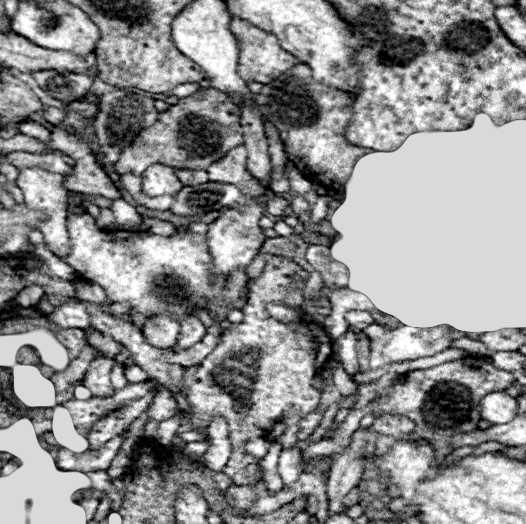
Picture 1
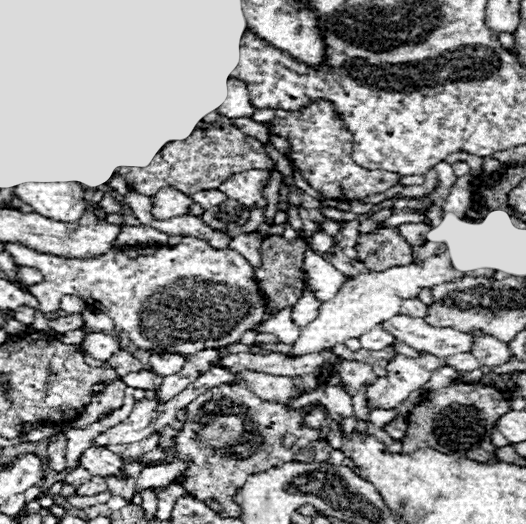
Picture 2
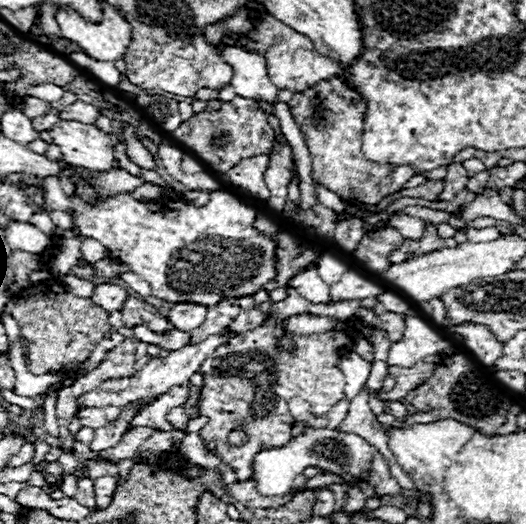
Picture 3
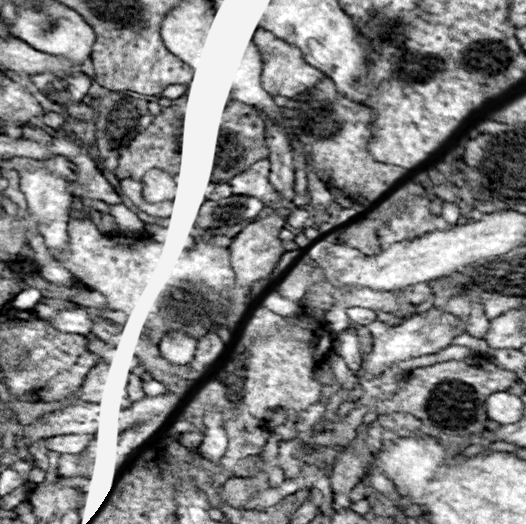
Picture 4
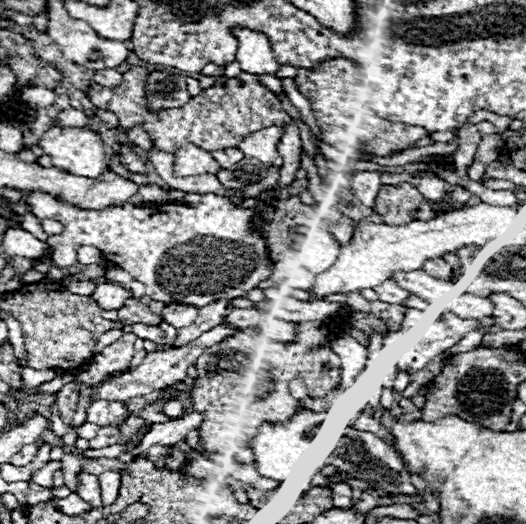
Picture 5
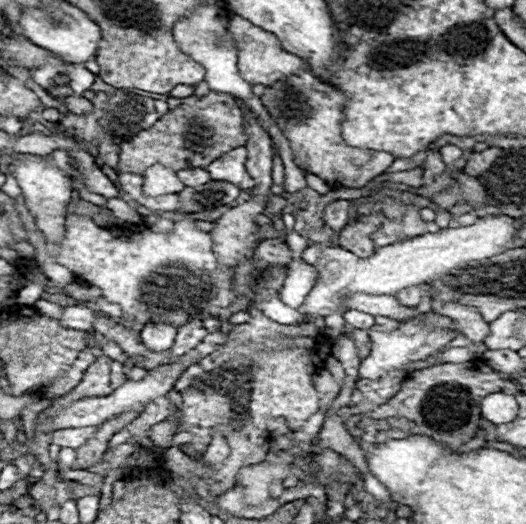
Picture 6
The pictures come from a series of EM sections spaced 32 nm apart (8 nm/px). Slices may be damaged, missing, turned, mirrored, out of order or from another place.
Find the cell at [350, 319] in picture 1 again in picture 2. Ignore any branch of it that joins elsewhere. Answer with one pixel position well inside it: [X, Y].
[376, 340]

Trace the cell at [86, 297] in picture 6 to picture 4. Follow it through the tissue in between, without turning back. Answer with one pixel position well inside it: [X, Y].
[87, 299]

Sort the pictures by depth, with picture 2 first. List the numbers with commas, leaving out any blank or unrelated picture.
2, 5, 3, 6, 4, 1

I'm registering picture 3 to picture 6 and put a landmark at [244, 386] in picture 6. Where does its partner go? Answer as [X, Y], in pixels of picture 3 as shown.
[271, 369]

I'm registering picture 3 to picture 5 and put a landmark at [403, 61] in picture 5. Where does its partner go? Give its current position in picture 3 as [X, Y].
[394, 97]

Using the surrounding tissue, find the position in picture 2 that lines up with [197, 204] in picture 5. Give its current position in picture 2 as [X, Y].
[177, 246]

